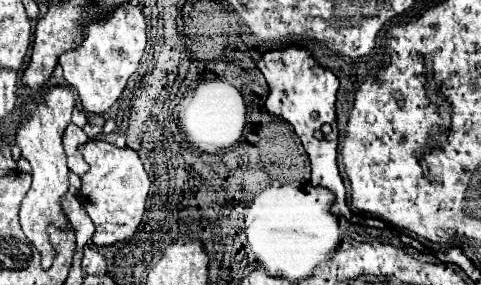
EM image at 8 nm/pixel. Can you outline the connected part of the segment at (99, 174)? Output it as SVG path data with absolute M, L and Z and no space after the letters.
M98 139L80 145L80 153L84 155L84 161L90 165L90 171L80 177L82 187L78 191L78 201L96 225L92 243L104 247L132 237L132 233L140 225L146 197L150 191L150 177L138 153L130 147L116 147Z

